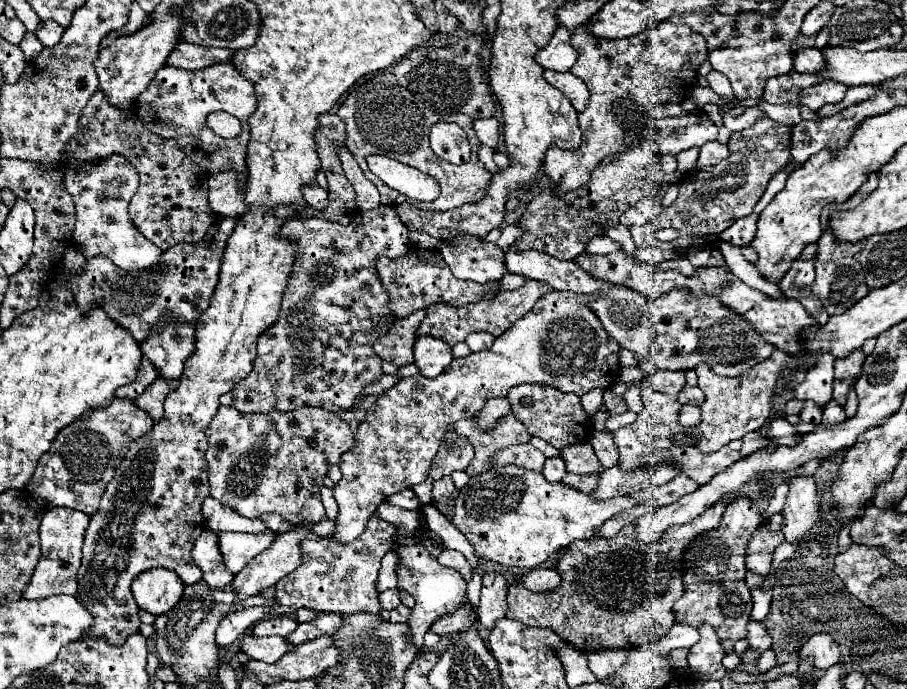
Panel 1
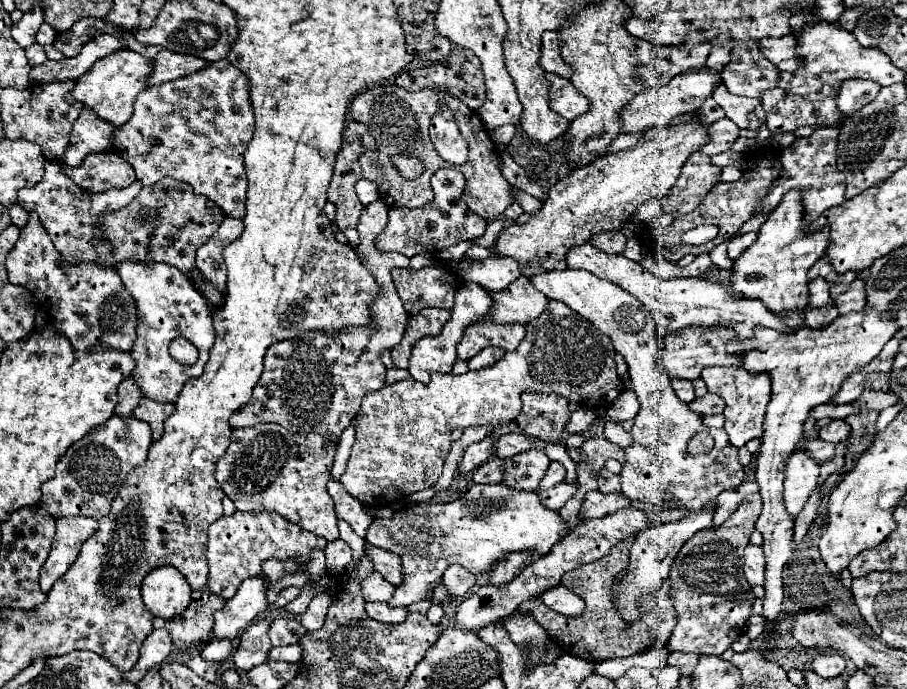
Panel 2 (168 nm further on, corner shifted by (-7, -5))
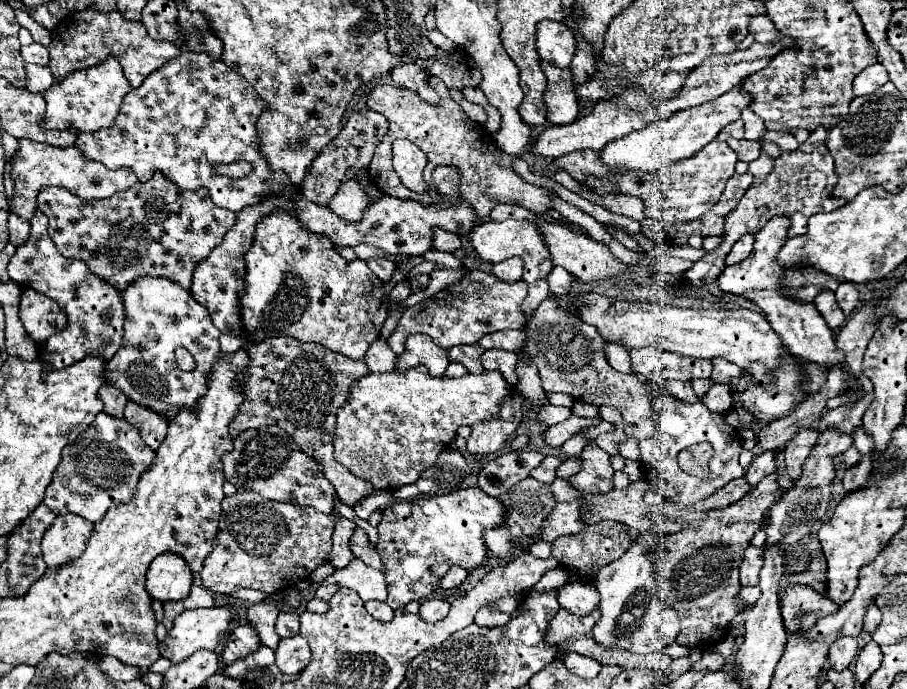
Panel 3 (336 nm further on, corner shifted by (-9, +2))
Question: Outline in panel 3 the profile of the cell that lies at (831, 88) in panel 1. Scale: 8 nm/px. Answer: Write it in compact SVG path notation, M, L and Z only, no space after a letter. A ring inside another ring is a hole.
M872 64L866 70L862 70L856 80L854 80L854 94L862 96L862 94L872 94L876 92L880 86L884 86L888 82L888 72L884 70L882 64Z

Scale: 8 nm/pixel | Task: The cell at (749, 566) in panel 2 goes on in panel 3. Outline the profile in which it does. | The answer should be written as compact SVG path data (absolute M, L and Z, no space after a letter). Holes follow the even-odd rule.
M756 546L746 548L746 554L744 554L744 560L740 566L740 584L742 586L758 586L758 574L760 574L760 568L764 562L764 558L760 554L762 554L762 548L756 548Z

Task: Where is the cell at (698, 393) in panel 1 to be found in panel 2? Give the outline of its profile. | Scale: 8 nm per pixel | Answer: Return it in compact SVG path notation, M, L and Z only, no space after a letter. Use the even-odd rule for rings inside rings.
M706 393L704 397L694 399L688 407L690 407L694 413L698 413L698 415L716 415L716 413L722 413L724 401L722 401L718 395Z

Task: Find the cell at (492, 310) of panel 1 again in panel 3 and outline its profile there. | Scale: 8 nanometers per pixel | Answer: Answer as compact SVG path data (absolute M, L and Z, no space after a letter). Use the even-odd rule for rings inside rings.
M500 330L486 334L478 340L484 350L520 350L524 342L522 330Z

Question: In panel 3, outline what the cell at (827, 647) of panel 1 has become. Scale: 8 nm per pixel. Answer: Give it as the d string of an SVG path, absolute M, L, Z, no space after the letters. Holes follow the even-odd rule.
M838 638L832 648L830 648L830 654L828 654L828 664L842 672L850 666L850 662L854 660L854 656L858 654L858 640L856 638Z

